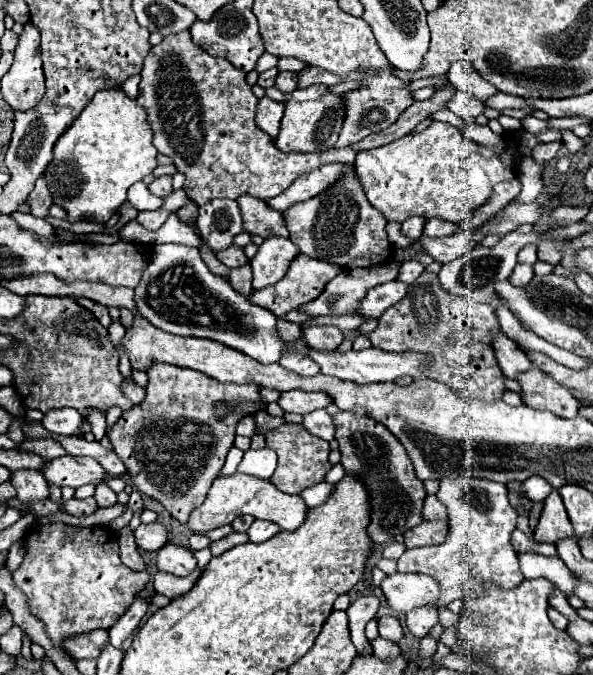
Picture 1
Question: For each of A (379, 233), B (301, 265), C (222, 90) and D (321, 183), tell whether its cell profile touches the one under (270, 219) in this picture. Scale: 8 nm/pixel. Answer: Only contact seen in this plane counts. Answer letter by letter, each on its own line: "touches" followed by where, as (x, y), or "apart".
A: touches (285, 224)
B: apart
C: touches (252, 195)
D: touches (273, 207)

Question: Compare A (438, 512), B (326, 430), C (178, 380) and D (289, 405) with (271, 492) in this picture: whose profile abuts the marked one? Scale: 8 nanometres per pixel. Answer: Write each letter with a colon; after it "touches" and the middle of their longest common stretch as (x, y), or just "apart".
A: apart
B: apart
C: touches (202, 501)
D: apart

